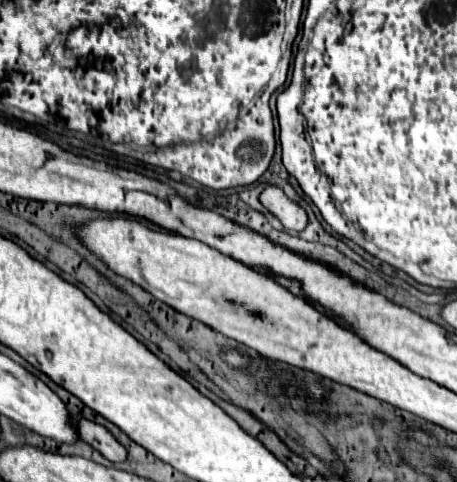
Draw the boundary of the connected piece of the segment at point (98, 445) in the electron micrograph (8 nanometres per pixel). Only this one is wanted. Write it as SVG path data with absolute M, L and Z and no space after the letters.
M76 417L76 425L78 425L78 433L80 433L82 441L86 441L96 451L100 451L108 461L122 463L122 459L128 457L128 451L102 425L96 425L82 417Z

